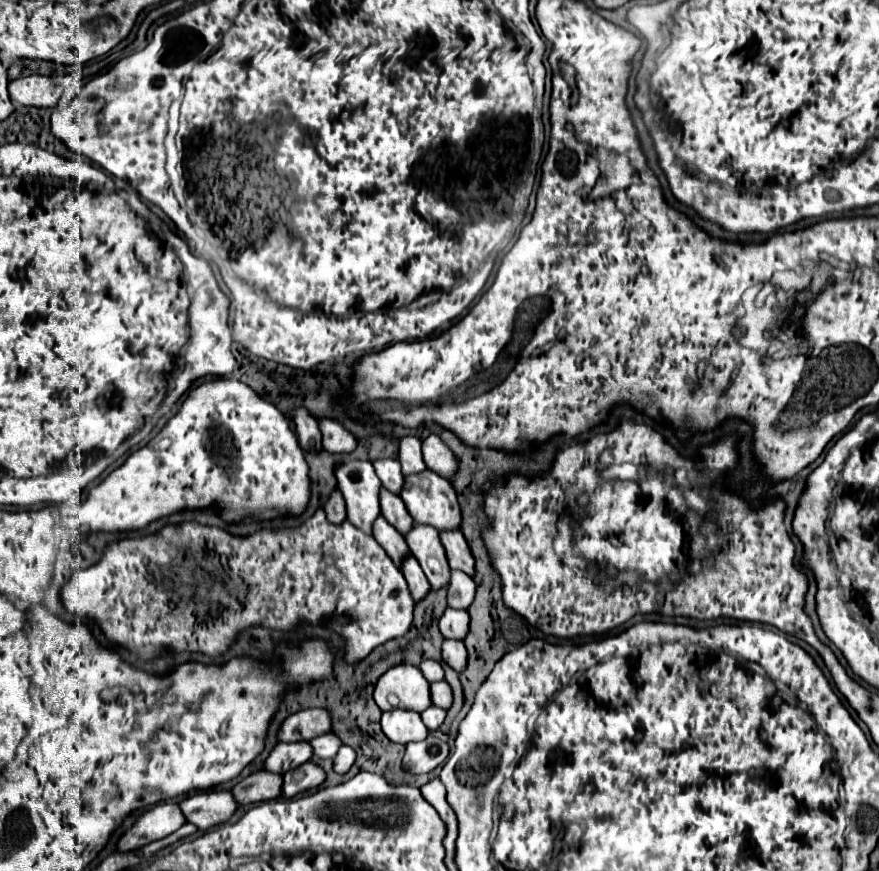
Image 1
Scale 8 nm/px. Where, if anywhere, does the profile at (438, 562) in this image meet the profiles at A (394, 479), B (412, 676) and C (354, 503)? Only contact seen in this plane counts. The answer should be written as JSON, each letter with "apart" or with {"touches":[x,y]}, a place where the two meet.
{"A":"apart","B":"apart","C":"apart"}

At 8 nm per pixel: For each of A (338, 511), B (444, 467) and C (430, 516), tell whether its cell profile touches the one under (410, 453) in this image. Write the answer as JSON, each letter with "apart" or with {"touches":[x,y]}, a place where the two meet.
{"A":"apart","B":{"touches":[422,455]},"C":{"touches":[415,473]}}

